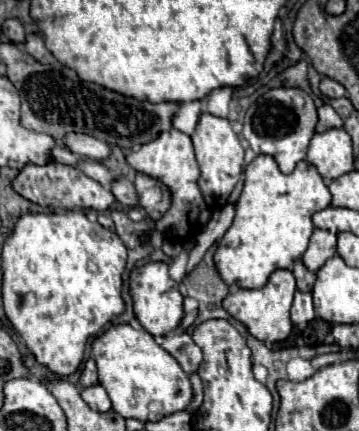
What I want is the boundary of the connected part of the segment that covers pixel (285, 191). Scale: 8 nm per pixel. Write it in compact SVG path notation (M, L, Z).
M256 156L244 172L244 190L236 202L236 216L218 242L214 262L226 284L262 288L278 268L292 264L306 252L314 224L312 214L330 206L330 190L310 162L298 162L292 174L282 174L272 156Z

